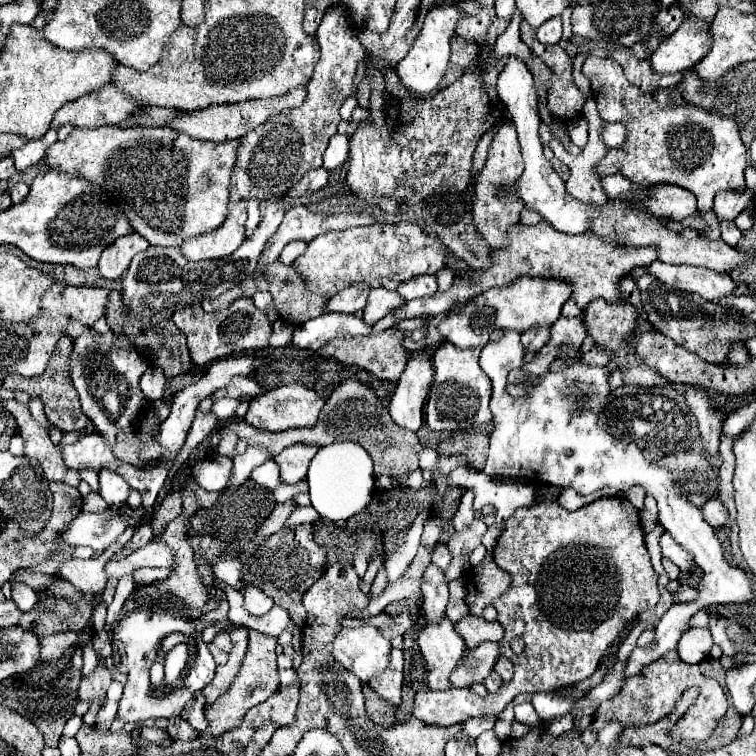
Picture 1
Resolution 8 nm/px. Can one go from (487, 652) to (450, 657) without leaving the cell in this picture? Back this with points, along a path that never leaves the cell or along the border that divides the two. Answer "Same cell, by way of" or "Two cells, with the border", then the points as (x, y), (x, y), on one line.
Two cells, with the border (453, 688), (452, 682), (450, 681), (450, 675), (454, 672), (454, 669), (460, 664), (462, 657), (465, 655), (465, 650), (467, 650)

